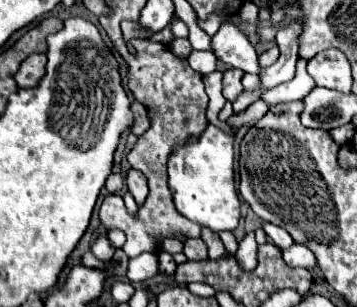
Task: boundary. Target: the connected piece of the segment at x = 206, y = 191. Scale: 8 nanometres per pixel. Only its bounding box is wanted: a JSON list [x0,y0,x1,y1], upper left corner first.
[169,126,239,232]

